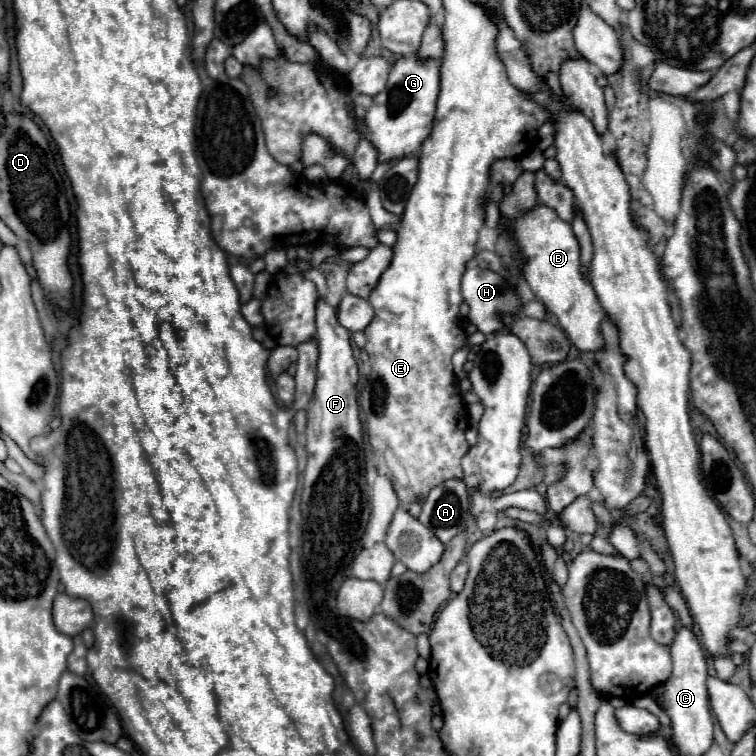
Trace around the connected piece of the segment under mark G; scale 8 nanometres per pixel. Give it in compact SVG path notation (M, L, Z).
M402 58L392 66L384 92L374 96L370 110L364 116L364 136L378 150L380 162L400 160L412 156L420 150L422 142L432 130L436 98L440 88L440 68L438 60L418 60Z

